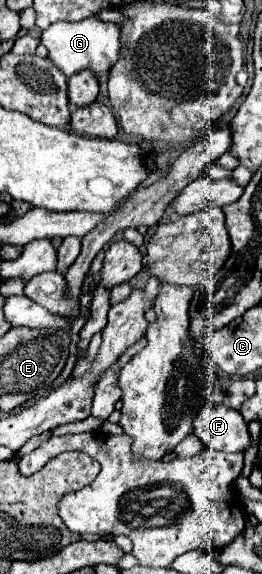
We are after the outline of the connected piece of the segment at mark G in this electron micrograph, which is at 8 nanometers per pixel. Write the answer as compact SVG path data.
M96 16L86 18L82 22L54 22L40 36L42 46L48 48L48 58L62 68L66 76L80 72L84 68L94 70L98 76L114 66L120 54L120 28L112 22L102 22Z

